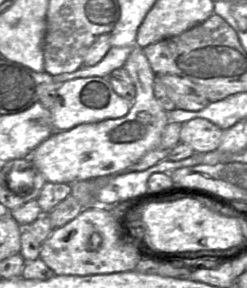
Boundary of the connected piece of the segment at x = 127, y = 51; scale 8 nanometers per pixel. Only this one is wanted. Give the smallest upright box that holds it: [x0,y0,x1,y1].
[53,46,137,85]

